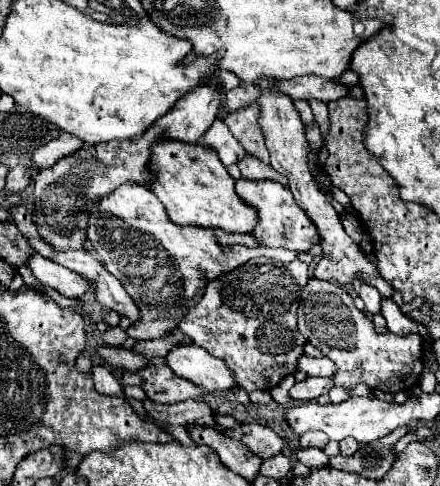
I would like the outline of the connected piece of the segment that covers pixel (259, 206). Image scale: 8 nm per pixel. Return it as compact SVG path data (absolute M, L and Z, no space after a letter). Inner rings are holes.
M238 179L236 181L236 193L240 195L240 199L256 209L258 215L258 223L252 229L252 237L264 245L264 247L282 247L282 249L290 249L290 251L308 251L310 245L320 241L320 235L316 231L316 227L312 225L312 221L306 217L306 213L300 209L300 205L296 205L292 191L288 191L288 187L284 187L282 183L274 183L274 181L256 181L252 183L250 179Z

